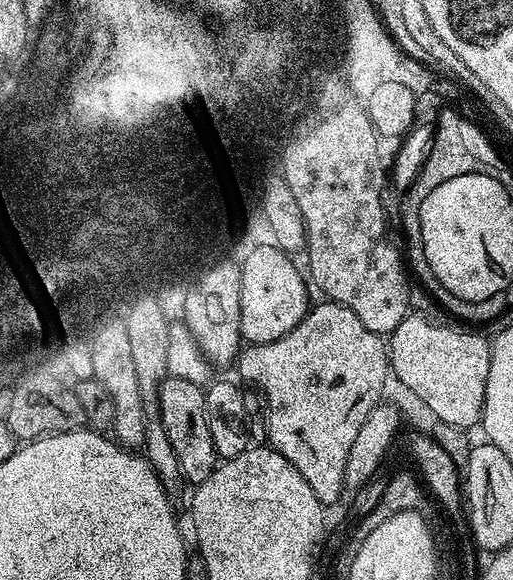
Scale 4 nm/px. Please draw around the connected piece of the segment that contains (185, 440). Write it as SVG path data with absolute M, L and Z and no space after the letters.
M167 377L158 390L158 416L164 432L168 432L168 444L172 444L172 452L176 452L178 473L183 479L187 478L190 484L208 480L220 461L212 444L212 432L208 432L205 399L205 389L192 384L192 380Z

